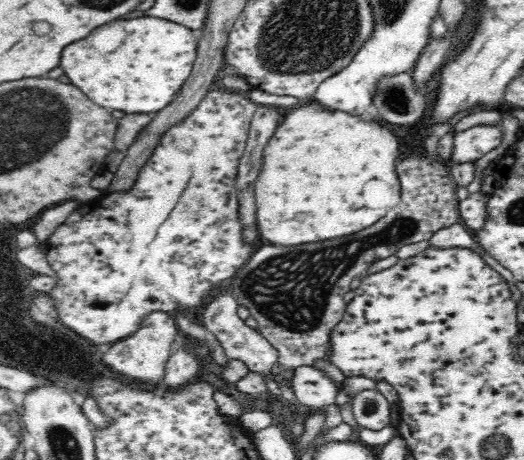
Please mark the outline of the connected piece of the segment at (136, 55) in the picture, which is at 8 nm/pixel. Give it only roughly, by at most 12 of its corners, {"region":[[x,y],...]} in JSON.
{"region":[[115,20],[65,46],[61,70],[97,106],[159,112],[200,32]]}

